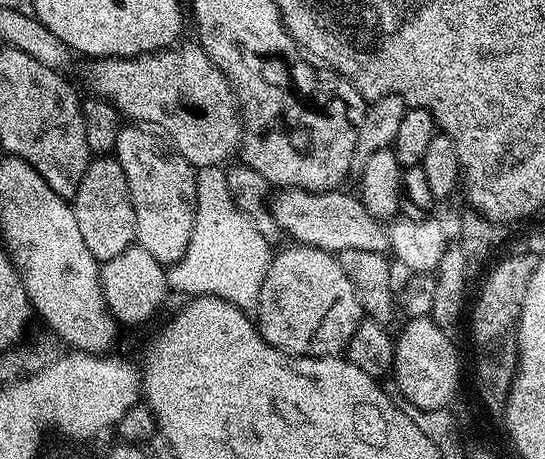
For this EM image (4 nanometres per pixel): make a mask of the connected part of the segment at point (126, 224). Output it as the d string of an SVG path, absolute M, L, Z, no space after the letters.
M96 156L91 159L78 184L76 197L70 202L74 212L74 220L78 220L78 229L82 232L82 241L86 248L90 248L90 256L103 264L114 260L114 256L122 256L126 248L130 248L136 242L136 217L134 216L134 204L130 196L130 188L126 184L126 172L122 172L122 164L114 156Z

